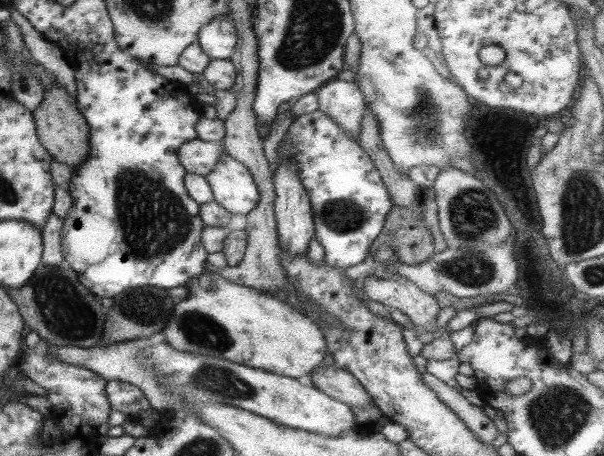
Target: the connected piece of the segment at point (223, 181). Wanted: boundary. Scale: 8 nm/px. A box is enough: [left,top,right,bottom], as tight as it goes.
[205,152,260,216]

